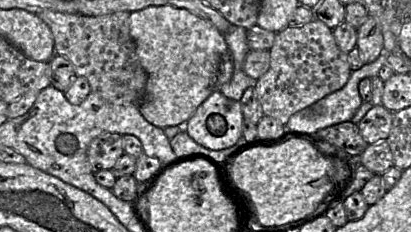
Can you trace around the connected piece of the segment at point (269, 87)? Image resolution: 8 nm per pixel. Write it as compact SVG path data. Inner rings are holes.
M314 19L303 25L287 26L276 33L274 44L269 50L270 67L253 86L265 116L286 125L296 112L345 86L351 70L347 54L338 47L332 30Z

